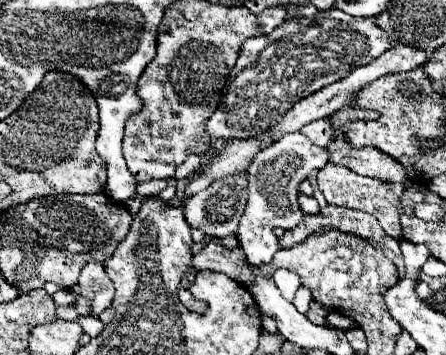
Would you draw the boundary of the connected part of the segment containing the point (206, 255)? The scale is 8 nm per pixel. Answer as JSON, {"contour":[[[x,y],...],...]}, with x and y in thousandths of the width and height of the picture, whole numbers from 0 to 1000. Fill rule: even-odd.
{"contour":[[[487,676],[469,682],[442,721],[433,721],[428,732],[428,761],[415,766],[406,800],[419,800],[419,794],[433,794],[442,766],[446,761],[487,761],[487,766],[500,766],[509,772],[513,783],[522,783],[527,794],[545,794],[549,806],[567,800],[567,772],[558,766],[554,755],[554,732],[549,732],[549,715],[540,710],[540,699],[522,699],[522,704],[509,704],[500,699]]]}

